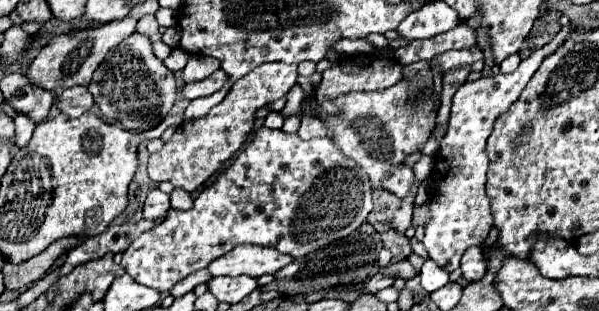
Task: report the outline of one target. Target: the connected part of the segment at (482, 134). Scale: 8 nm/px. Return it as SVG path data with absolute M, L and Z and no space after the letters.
M567 23L561 27L559 35L555 35L547 45L543 45L541 49L533 51L531 57L523 59L521 65L517 67L517 71L513 73L499 73L495 77L481 77L477 81L467 81L465 85L461 85L457 89L457 93L453 95L453 105L451 105L451 115L449 115L449 123L447 123L447 133L443 135L441 143L439 143L439 151L437 151L437 167L441 167L439 171L445 175L445 179L435 179L435 169L429 181L429 201L427 201L427 211L425 211L425 203L415 207L413 213L413 225L425 227L425 249L429 253L429 257L443 267L445 271L455 271L461 263L463 253L473 247L473 245L483 245L489 231L493 229L493 215L491 215L491 205L489 205L489 197L485 195L485 175L487 175L487 167L489 167L489 159L485 153L487 147L487 139L491 135L493 123L495 119L505 113L509 109L511 103L517 101L517 97L521 95L521 91L525 89L525 85L529 83L529 79L533 77L533 73L539 69L543 57L549 57L555 49L559 49L559 45L577 29L575 23Z

